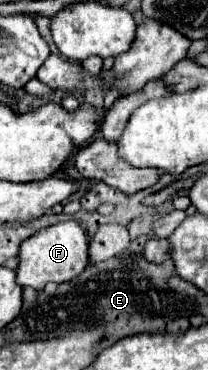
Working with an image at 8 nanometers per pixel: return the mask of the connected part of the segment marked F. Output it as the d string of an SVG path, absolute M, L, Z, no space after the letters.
M69 219L63 223L49 225L37 233L33 233L29 239L25 239L19 247L19 267L17 267L17 283L21 287L33 287L43 289L49 281L53 283L65 283L77 277L89 263L87 257L87 245L89 237L83 231L83 227Z

